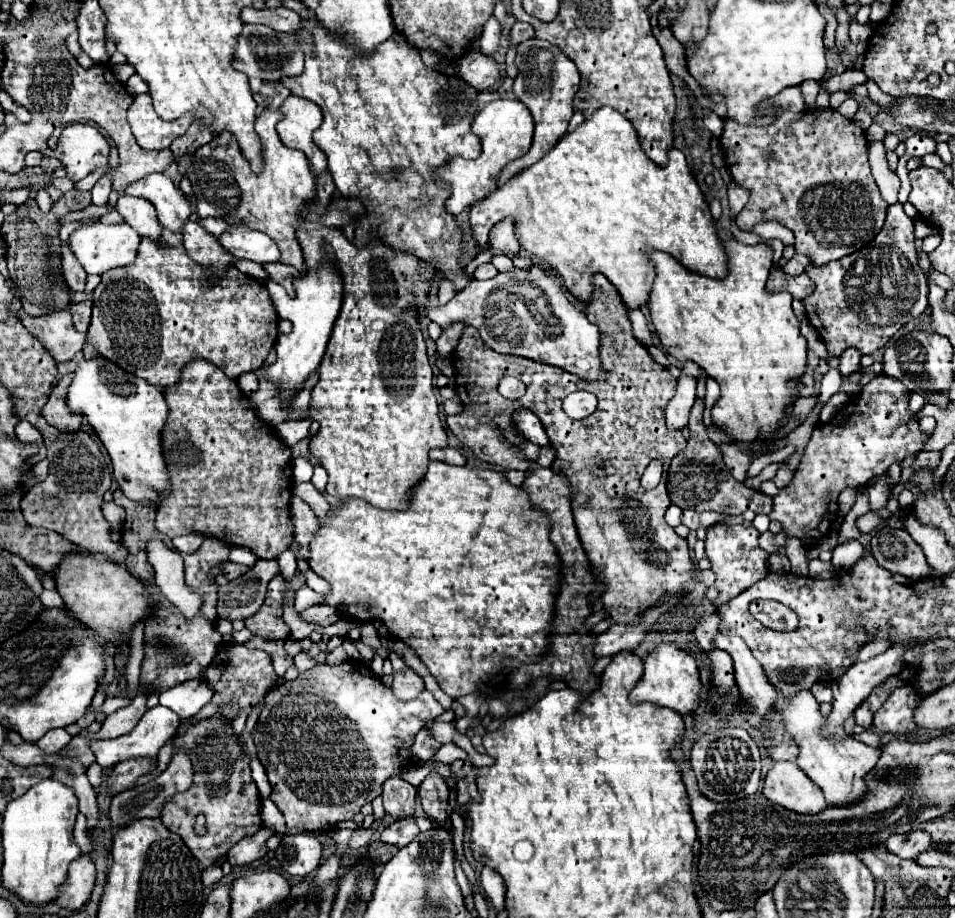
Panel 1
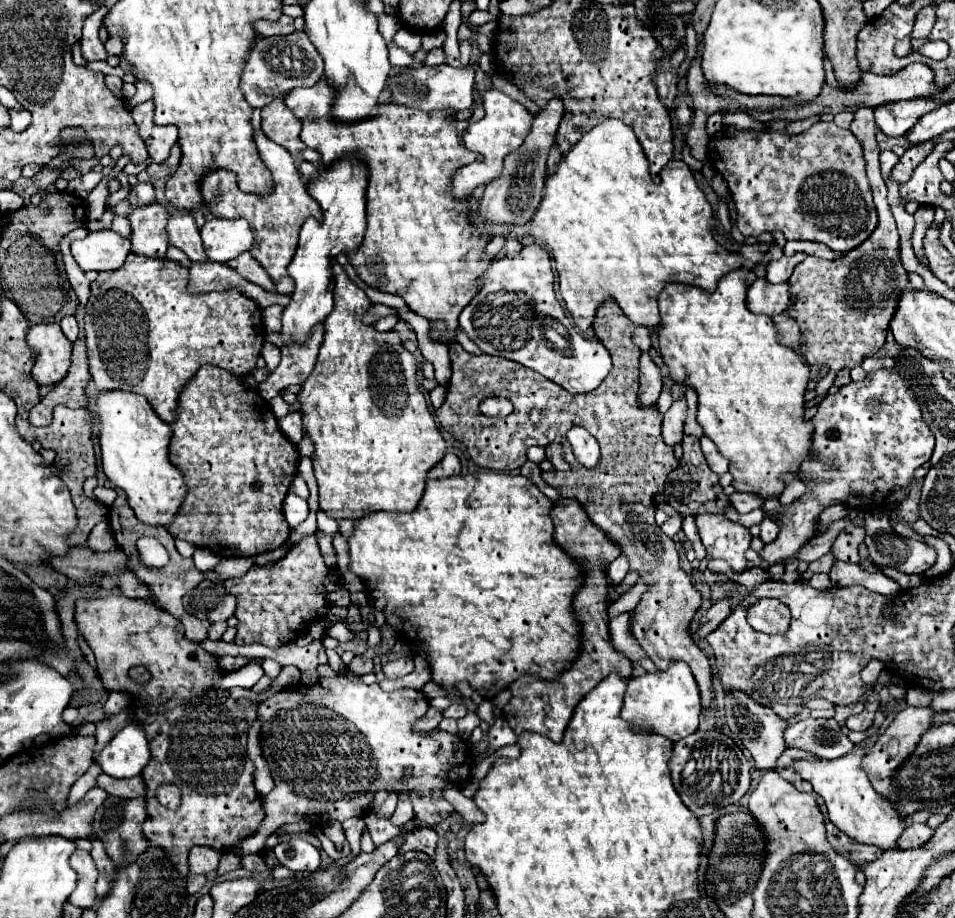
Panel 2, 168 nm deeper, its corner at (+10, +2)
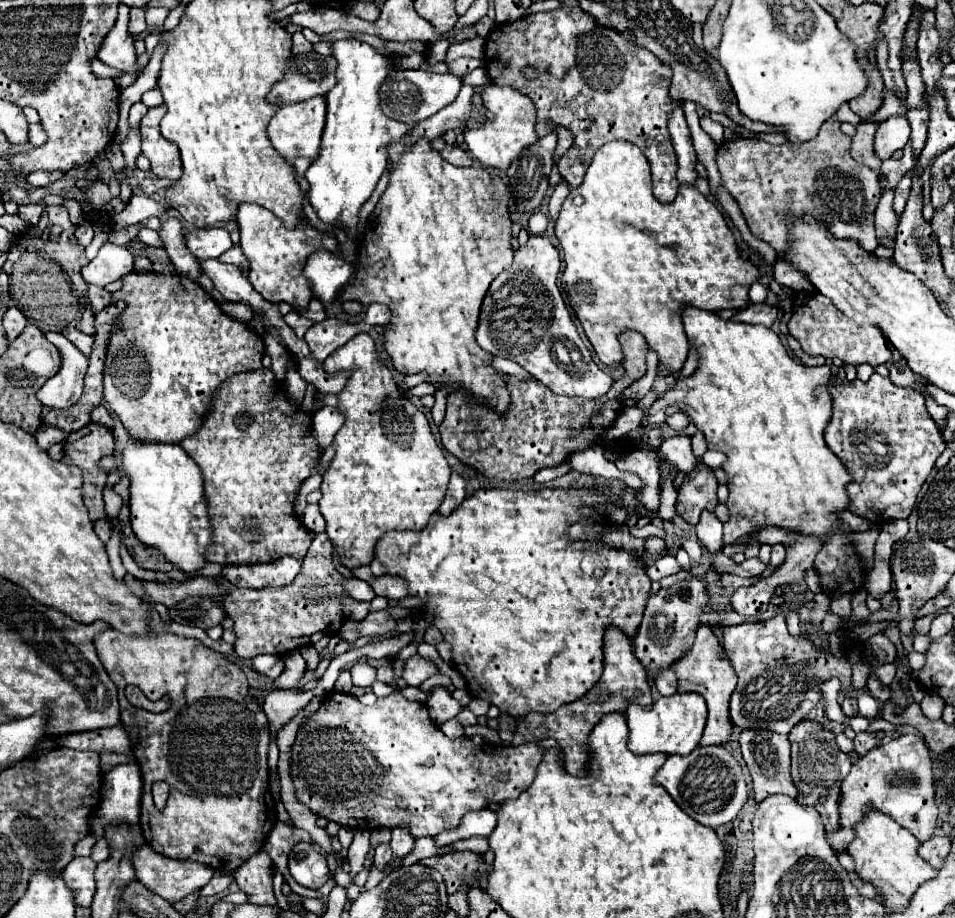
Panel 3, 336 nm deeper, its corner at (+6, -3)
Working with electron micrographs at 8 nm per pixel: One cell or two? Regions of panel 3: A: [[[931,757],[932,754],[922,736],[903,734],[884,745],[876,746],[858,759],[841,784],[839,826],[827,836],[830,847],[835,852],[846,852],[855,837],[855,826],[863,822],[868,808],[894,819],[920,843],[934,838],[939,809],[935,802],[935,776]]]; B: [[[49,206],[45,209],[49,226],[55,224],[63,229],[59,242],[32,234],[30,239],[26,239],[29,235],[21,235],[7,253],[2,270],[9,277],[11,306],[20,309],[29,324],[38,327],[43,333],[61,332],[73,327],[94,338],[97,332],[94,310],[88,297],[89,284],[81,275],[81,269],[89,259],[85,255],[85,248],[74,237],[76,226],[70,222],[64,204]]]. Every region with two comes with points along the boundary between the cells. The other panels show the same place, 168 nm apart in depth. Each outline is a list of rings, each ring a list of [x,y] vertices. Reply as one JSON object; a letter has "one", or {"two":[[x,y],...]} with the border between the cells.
{"A":"one","B":"one"}

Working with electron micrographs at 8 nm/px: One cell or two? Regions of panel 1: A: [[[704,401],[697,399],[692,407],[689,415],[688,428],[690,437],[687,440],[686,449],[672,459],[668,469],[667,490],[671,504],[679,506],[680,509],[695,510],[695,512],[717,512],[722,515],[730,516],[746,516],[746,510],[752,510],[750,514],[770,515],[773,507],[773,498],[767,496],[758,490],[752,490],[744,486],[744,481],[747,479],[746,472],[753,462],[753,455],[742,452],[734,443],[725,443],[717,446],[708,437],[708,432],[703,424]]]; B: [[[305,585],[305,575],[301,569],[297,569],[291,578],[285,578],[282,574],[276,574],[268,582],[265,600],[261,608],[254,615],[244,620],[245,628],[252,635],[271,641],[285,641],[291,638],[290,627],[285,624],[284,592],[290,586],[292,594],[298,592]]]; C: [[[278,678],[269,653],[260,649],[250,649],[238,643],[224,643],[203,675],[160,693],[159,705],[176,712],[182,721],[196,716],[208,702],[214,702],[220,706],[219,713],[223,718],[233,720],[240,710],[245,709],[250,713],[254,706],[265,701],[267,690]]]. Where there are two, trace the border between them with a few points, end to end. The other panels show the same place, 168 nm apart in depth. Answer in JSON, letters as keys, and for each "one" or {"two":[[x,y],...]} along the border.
{"A":{"two":[[717,446],[727,470],[742,482]]},"B":"one","C":{"two":[[203,675],[205,681],[214,691],[211,701]]}}

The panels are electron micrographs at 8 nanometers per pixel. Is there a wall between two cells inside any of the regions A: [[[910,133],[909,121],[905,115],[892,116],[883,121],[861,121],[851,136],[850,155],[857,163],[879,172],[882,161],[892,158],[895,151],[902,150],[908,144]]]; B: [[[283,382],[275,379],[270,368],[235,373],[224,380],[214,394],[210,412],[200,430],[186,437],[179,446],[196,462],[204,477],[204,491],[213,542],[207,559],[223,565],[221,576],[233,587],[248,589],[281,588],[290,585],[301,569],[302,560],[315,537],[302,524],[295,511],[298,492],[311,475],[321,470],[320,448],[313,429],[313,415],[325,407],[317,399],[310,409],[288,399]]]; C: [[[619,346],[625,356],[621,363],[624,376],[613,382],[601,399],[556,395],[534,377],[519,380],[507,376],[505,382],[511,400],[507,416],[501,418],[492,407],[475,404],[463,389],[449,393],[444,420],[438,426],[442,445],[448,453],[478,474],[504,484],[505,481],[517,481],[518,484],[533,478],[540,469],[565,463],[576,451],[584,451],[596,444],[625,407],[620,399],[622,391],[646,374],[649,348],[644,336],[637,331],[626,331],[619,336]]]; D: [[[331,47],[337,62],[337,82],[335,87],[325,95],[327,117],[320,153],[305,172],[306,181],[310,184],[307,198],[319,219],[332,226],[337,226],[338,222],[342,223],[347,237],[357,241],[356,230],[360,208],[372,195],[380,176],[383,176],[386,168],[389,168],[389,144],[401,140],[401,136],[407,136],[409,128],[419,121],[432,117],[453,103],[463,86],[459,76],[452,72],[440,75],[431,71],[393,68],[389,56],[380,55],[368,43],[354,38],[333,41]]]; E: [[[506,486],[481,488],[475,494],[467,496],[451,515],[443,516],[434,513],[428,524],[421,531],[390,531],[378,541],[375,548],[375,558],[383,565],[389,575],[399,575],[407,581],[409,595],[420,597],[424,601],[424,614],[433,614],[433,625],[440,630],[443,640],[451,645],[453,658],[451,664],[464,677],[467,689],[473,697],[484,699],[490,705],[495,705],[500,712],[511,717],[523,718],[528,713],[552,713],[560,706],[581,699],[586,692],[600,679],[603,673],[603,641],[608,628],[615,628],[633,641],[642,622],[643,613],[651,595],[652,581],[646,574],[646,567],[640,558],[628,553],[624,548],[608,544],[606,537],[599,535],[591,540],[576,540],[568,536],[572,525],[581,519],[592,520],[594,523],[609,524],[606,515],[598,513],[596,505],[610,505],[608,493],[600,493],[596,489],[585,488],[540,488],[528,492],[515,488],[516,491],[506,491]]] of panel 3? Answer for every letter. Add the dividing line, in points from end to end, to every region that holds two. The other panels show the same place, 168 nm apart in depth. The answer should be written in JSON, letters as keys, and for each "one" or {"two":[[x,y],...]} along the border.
{"A":{"two":[[878,121],[873,138],[873,152],[882,160]]},"B":{"two":[[301,560],[298,557],[287,555],[270,563],[224,566]]},"C":"one","D":{"two":[[393,68],[379,85],[380,109],[391,119],[403,122],[409,127]]},"E":"one"}

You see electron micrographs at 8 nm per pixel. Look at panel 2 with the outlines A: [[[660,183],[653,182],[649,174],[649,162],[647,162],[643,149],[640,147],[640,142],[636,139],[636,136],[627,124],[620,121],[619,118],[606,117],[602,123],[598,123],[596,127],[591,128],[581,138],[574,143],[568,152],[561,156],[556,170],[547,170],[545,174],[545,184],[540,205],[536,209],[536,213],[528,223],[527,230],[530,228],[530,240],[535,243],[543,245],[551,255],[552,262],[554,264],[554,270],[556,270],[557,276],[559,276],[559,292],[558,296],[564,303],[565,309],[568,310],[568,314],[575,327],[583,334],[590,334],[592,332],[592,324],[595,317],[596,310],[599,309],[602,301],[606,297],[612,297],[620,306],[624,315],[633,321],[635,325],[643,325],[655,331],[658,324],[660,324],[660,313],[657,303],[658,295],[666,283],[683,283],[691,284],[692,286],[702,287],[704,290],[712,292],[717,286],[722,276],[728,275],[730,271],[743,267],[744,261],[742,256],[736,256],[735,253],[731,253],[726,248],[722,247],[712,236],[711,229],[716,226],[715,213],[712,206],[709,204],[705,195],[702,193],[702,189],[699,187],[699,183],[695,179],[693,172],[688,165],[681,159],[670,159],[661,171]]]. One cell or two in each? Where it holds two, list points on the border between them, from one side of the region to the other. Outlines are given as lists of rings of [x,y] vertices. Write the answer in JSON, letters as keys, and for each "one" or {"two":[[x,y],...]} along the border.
{"A":"one"}

